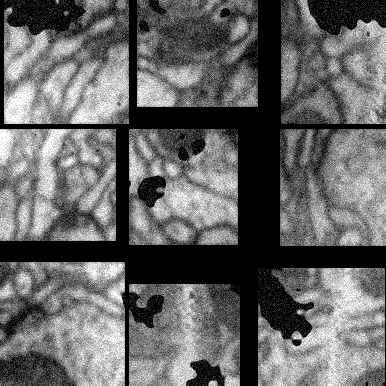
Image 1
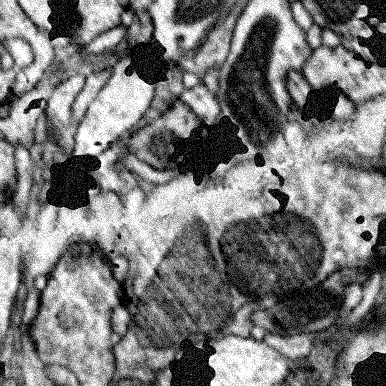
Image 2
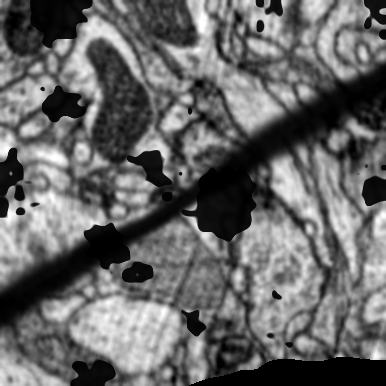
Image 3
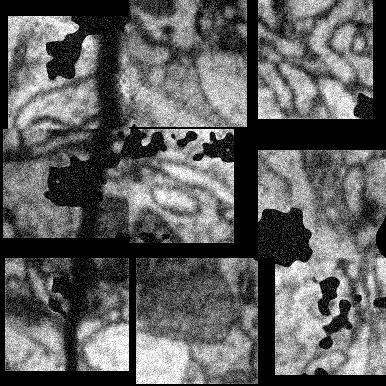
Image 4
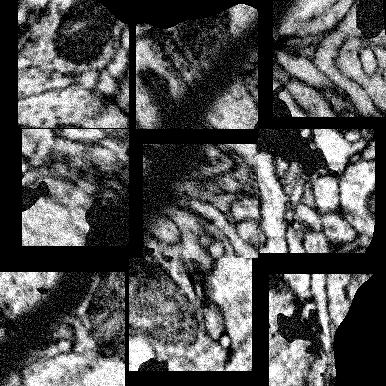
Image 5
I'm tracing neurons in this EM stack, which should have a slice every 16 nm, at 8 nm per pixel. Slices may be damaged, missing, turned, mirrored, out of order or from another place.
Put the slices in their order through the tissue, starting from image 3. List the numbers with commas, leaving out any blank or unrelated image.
3, 2, 4, 1, 5

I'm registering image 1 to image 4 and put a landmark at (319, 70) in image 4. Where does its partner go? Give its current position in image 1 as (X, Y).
(39, 69)

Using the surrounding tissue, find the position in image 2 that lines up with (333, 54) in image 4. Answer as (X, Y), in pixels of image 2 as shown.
(31, 67)

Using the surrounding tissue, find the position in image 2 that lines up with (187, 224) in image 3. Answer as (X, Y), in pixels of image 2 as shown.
(162, 260)

